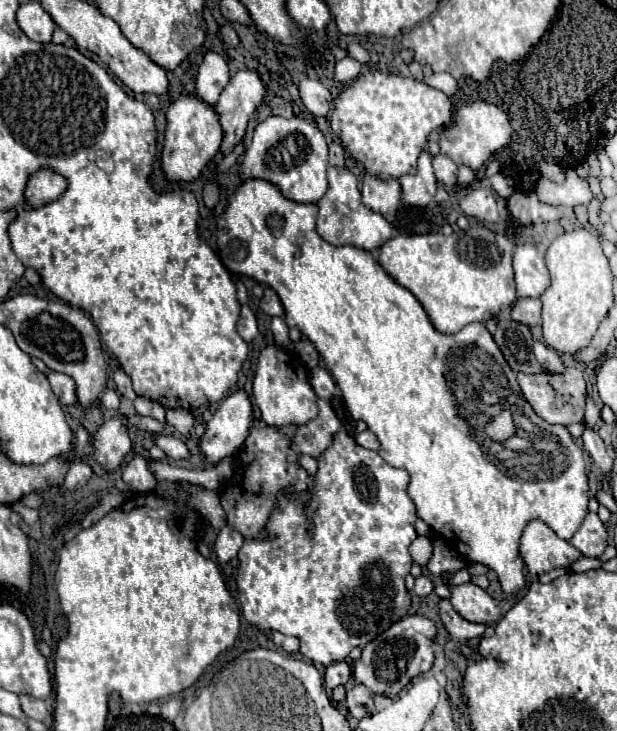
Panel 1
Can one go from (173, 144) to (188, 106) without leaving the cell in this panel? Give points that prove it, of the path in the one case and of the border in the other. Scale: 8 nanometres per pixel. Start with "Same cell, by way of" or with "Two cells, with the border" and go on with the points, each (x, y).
Same cell, by way of (177, 145)

